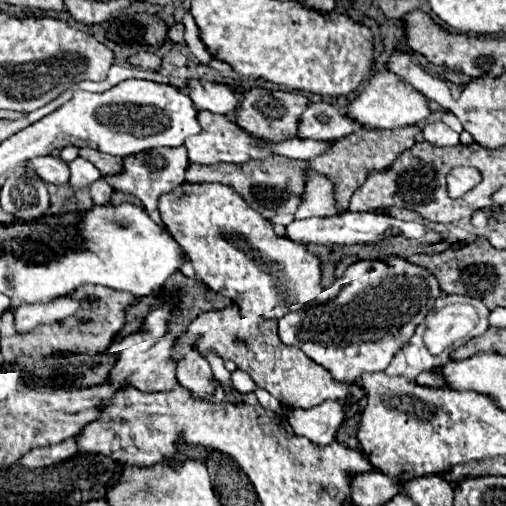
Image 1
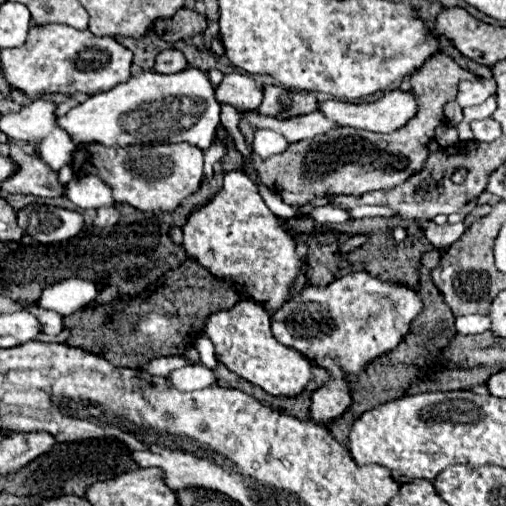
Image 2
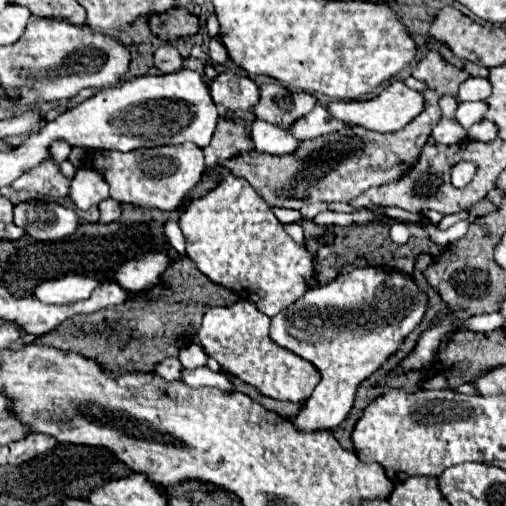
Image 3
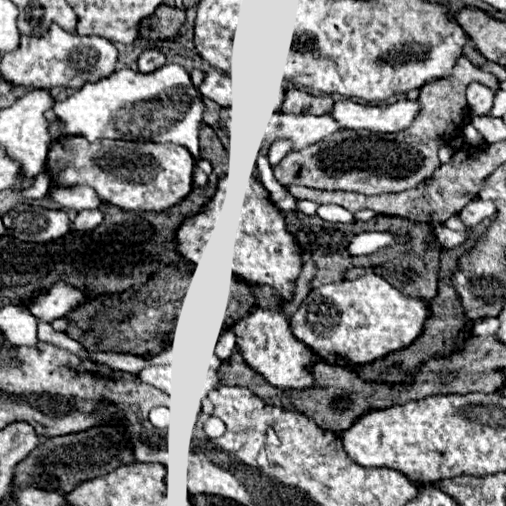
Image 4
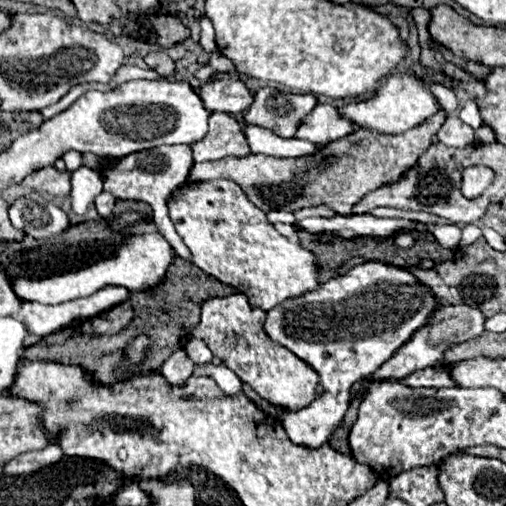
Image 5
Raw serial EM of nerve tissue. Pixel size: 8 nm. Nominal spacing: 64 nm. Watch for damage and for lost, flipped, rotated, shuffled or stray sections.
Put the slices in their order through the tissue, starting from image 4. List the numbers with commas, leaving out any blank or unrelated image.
4, 2, 3, 5, 1

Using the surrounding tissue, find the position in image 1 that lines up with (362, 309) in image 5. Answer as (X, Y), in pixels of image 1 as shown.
(371, 308)

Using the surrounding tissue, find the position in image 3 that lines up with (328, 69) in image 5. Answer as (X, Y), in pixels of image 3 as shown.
(326, 69)

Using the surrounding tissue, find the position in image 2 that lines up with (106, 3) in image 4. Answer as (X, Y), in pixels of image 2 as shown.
(124, 5)

